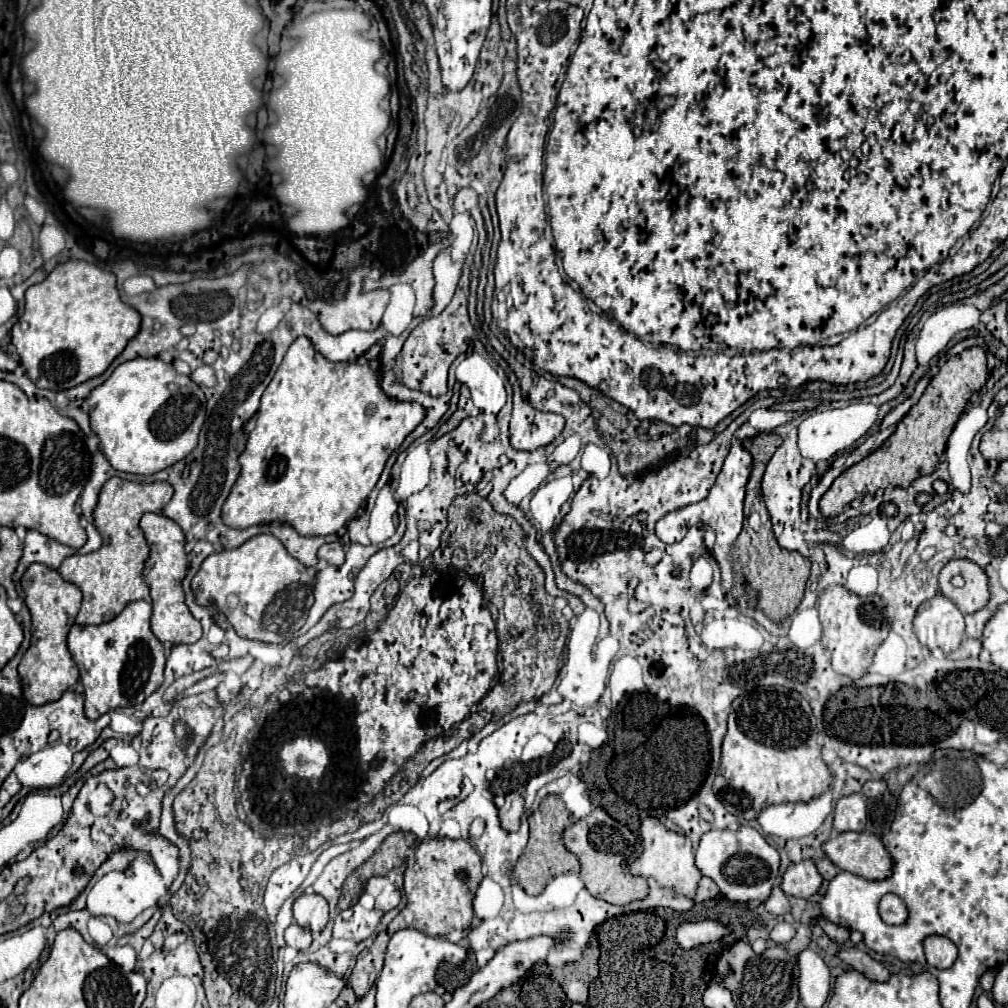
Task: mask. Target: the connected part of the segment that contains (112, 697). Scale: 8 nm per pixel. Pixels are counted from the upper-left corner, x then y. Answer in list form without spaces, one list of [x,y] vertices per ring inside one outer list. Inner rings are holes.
[[[137,600],[127,604],[125,610],[111,622],[97,626],[71,626],[67,646],[81,672],[81,682],[85,688],[85,716],[89,720],[97,720],[105,712],[121,706],[141,704],[159,688],[159,684],[163,684],[167,658],[163,644],[151,632],[149,620],[151,604]]]

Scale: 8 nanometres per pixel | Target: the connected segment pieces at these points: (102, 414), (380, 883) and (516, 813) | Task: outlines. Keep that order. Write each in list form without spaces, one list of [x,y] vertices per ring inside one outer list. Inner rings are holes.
[[[135,358],[117,366],[115,372],[87,396],[87,404],[91,430],[99,436],[101,452],[119,472],[155,474],[183,460],[195,448],[197,436],[205,422],[203,390],[189,376],[179,374],[173,364],[167,364],[159,358]]]
[[[373,876],[367,882],[365,892],[375,898],[375,908],[379,908],[381,912],[389,912],[401,902],[401,892],[387,876]]]
[[[511,792],[505,796],[505,804],[499,808],[499,820],[501,828],[505,832],[517,832],[519,820],[523,814],[523,796],[517,792]]]

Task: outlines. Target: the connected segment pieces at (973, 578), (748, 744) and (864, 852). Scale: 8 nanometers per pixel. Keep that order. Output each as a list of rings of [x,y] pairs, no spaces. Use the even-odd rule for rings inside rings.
[[[951,560],[943,566],[939,574],[939,588],[941,592],[957,604],[963,614],[973,614],[987,606],[989,602],[989,576],[971,560]],[[963,574],[965,586],[955,588],[951,586],[951,576]]]
[[[763,686],[733,700],[721,766],[713,780],[713,794],[731,814],[753,820],[767,804],[807,802],[825,792],[829,784],[831,772],[821,760],[815,716],[799,692]]]
[[[841,832],[823,842],[823,852],[839,868],[867,880],[891,874],[891,856],[879,836],[869,832]]]

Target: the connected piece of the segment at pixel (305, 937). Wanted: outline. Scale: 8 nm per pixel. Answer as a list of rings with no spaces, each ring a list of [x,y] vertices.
[[[293,922],[293,924],[285,930],[285,942],[287,942],[291,948],[307,950],[307,948],[311,946],[311,932]]]

